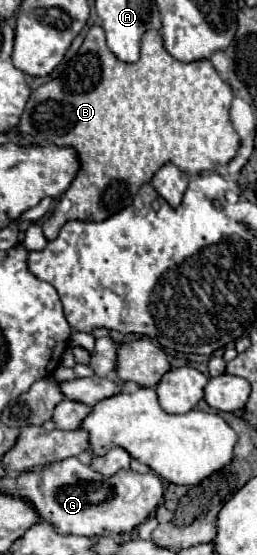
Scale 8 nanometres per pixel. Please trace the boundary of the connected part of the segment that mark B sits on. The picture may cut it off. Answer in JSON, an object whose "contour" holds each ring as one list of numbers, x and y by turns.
{"contour":[[93,25,77,55,67,63,65,73,37,87,27,101,17,129,31,135,39,143,75,147,81,159,81,169,63,195,67,201,71,201,71,209,67,213,55,209,43,223,43,233,49,241,55,239,61,227,71,219,99,221,115,215,115,211,121,211,123,207,129,207,139,187,151,181,163,163,175,163,185,173,199,173,213,169,213,165,227,165,239,149,241,139,229,119,229,109,235,95,229,83,223,81,215,71,211,61,177,61,165,51,163,39,155,29,149,29,142,36,140,50,137,63,119,61,105,43,103,27]]}

